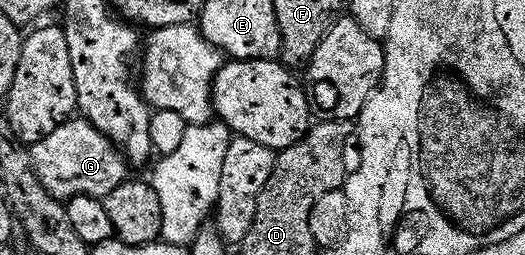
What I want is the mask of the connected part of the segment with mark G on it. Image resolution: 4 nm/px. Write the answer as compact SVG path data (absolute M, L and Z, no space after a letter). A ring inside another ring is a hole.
M81 116L61 122L48 136L33 143L29 152L40 184L59 200L69 200L78 194L101 199L128 177L128 163L119 148Z

